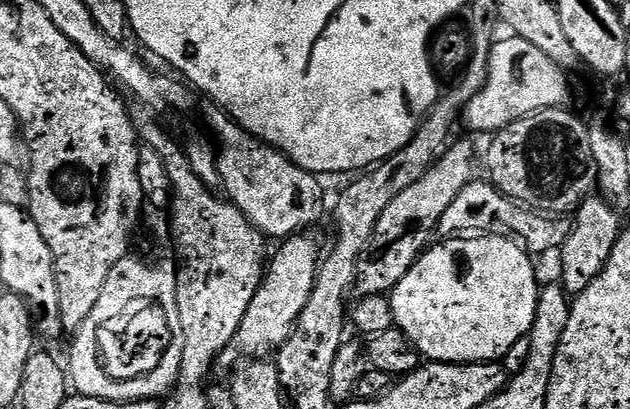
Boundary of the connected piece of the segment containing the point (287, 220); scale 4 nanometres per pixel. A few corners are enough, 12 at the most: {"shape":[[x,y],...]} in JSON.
{"shape":[[218,106],[222,187],[267,238],[322,218],[323,184]]}

